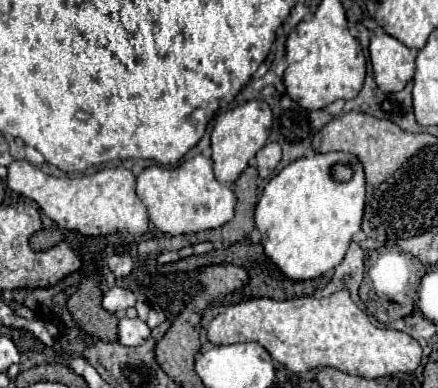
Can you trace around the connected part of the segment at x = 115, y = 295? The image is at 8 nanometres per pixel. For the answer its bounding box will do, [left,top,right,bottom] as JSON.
[103,288,135,314]

